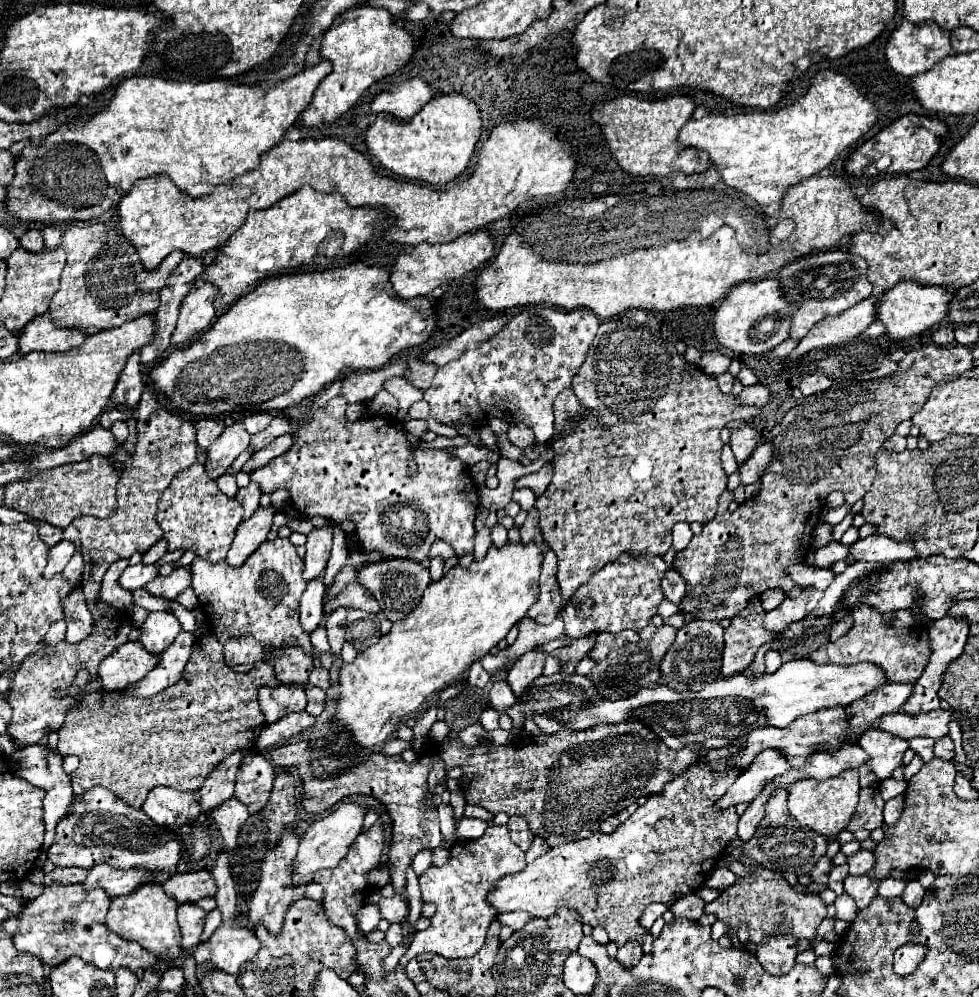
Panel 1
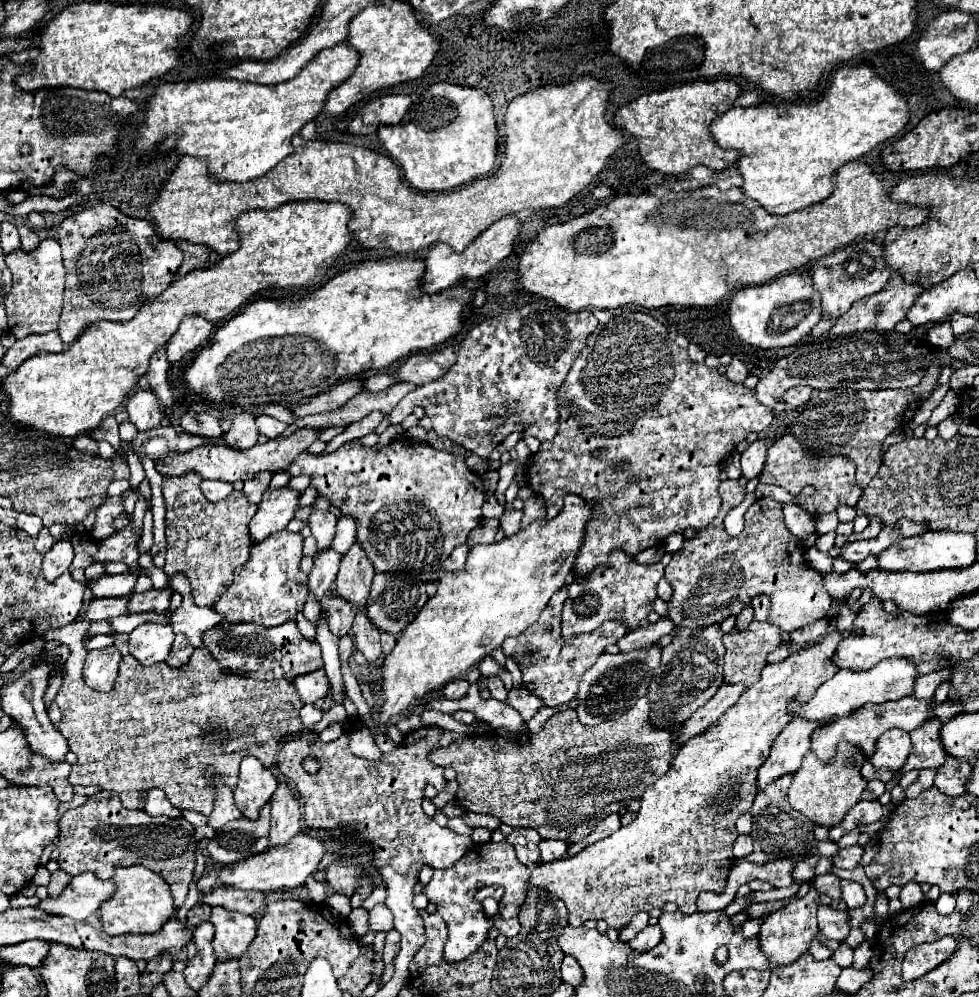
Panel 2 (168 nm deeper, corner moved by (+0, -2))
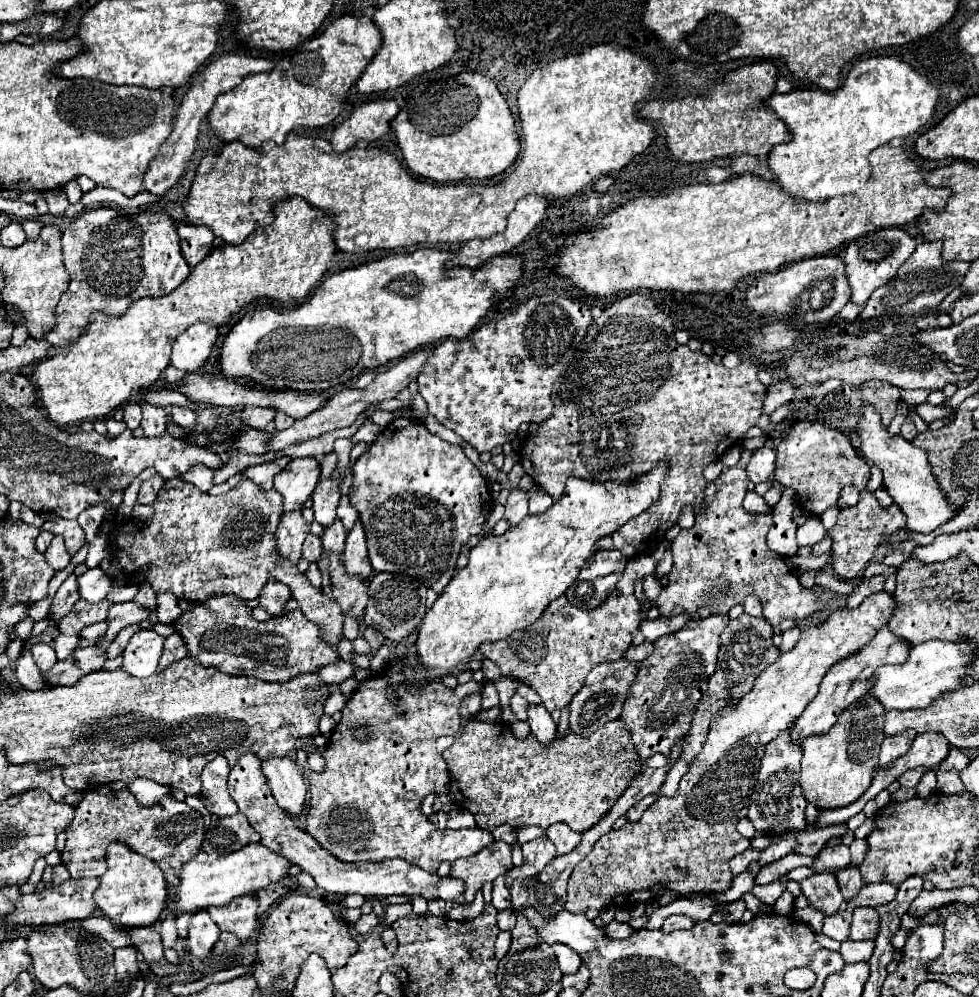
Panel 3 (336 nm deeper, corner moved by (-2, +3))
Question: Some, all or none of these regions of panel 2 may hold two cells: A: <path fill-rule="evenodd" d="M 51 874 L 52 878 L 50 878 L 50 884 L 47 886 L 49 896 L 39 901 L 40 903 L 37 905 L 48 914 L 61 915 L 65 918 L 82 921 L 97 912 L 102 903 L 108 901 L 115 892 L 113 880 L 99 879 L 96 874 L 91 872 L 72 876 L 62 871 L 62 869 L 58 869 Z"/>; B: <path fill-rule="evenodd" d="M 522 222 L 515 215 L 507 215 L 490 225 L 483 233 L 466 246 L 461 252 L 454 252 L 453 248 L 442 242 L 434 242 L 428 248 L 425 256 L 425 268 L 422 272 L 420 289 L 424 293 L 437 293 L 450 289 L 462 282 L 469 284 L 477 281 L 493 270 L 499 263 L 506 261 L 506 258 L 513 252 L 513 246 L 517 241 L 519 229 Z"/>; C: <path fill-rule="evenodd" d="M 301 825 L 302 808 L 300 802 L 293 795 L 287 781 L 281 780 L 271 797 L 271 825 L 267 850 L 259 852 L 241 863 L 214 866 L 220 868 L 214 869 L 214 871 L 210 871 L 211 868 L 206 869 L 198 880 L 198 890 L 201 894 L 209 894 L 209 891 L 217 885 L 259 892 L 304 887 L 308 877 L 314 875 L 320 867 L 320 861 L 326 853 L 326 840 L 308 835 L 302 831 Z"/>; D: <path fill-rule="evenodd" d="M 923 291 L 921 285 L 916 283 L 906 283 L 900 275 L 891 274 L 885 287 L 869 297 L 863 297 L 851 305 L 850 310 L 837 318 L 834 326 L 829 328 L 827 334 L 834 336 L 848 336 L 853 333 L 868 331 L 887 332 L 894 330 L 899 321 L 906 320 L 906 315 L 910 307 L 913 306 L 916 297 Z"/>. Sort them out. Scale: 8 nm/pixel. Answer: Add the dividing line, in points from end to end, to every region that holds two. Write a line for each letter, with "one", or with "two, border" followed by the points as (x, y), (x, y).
A: two, border (73, 876), (58, 894), (49, 896)
B: one
C: two, border (301, 831), (286, 844), (267, 850)
D: one

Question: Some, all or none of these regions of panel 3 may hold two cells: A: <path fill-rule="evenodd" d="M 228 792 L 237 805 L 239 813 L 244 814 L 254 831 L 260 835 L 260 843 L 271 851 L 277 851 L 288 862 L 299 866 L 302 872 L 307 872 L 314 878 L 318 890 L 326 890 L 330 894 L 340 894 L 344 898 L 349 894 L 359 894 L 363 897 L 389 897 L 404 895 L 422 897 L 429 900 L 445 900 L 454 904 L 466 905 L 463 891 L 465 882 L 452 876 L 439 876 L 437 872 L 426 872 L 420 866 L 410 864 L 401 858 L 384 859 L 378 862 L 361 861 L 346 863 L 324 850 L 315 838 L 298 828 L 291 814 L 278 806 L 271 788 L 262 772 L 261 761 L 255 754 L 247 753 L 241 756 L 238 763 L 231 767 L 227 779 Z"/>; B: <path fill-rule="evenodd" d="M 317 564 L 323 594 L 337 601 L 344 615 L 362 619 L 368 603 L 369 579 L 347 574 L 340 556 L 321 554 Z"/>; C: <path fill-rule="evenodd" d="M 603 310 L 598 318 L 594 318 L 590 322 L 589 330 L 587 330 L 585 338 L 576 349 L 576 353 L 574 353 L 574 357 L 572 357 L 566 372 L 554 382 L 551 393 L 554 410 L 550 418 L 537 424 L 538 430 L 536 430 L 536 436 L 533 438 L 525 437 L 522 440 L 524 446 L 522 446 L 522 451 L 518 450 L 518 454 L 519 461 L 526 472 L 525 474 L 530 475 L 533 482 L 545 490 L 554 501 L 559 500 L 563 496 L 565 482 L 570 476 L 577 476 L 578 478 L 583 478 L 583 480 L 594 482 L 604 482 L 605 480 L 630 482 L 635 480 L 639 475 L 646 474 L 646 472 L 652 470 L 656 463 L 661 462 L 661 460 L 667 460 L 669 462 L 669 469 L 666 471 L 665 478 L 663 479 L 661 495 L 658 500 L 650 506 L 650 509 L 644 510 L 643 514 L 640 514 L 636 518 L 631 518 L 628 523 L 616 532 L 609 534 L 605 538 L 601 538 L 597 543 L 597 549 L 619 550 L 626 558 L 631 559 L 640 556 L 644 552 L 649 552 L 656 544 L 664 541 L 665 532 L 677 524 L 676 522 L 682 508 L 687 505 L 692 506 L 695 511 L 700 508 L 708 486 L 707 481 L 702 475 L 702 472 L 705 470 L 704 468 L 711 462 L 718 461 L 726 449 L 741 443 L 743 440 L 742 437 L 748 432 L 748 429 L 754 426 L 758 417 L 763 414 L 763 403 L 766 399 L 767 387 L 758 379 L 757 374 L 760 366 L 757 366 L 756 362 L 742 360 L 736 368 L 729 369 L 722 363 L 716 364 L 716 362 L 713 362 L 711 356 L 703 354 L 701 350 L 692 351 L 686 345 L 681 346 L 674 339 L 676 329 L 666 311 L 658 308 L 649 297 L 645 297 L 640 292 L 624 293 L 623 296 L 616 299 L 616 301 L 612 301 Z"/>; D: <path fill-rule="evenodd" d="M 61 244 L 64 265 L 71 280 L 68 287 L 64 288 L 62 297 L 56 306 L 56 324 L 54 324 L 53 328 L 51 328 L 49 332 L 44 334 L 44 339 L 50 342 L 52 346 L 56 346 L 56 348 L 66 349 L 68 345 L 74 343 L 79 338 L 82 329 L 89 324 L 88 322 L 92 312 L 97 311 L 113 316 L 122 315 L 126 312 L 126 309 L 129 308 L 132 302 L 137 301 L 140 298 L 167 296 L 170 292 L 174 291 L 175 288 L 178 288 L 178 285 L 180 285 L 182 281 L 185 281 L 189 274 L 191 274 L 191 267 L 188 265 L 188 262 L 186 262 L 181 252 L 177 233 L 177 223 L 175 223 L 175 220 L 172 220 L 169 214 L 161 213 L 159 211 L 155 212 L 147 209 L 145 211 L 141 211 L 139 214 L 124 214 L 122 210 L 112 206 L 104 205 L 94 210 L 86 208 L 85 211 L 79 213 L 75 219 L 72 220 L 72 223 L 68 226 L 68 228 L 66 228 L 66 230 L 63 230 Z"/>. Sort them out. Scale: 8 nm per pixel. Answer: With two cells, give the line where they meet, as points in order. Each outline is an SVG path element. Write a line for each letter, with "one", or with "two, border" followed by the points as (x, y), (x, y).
A: one
B: one
C: one
D: one

